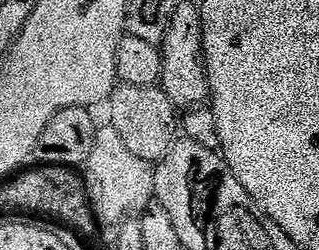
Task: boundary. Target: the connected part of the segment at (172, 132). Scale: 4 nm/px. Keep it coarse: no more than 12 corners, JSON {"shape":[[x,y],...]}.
{"shape":[[118,84],[112,127],[139,158],[160,163],[179,113],[157,85]]}

